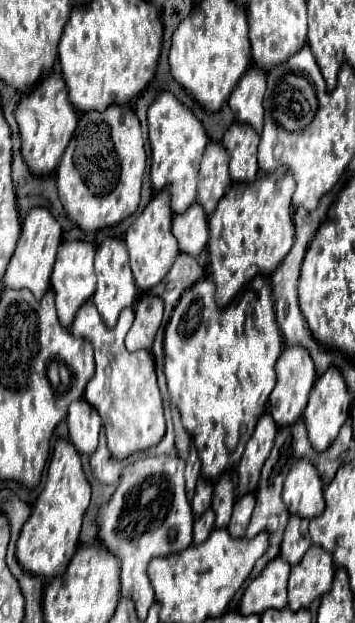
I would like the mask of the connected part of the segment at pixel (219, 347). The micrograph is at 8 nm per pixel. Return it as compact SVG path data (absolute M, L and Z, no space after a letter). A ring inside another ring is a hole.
M259 275L259 289L251 285L251 291L245 291L237 305L221 309L215 303L213 279L199 279L181 295L179 303L175 305L173 315L165 327L163 351L169 397L177 405L181 421L197 447L203 479L215 481L221 473L237 467L245 443L253 435L259 415L265 413L269 393L275 387L275 361L283 351L283 339L281 331L277 331L277 319L273 319L273 297L269 281Z

